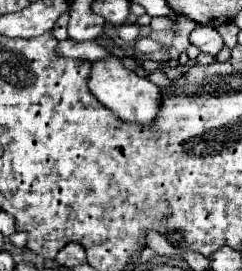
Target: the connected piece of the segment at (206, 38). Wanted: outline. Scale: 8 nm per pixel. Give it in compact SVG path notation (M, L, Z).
M196 25L196 29L190 33L190 43L194 43L202 53L210 55L216 55L224 47L224 41L214 27L202 27L202 25Z

